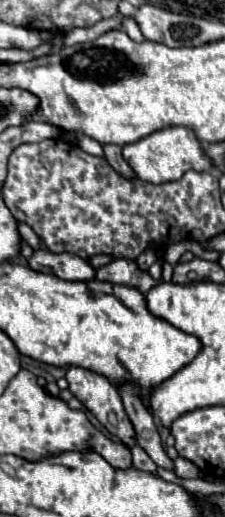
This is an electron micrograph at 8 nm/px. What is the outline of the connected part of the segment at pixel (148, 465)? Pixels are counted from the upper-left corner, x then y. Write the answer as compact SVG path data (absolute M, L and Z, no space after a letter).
M140 446L132 448L132 466L138 468L138 470L144 470L144 472L152 472L152 474L156 474L156 468L158 468L152 462L152 458Z

